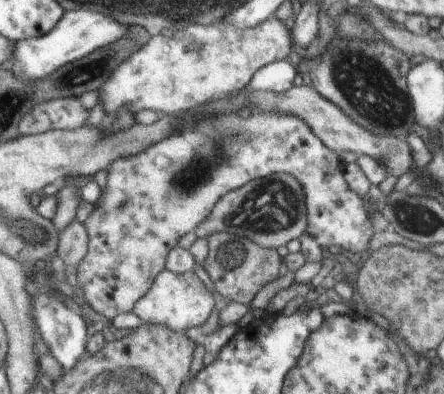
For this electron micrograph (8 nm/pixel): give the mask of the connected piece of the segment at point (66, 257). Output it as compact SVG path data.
M73 220L61 232L58 232L56 255L65 266L77 267L88 247L88 236L84 224Z

